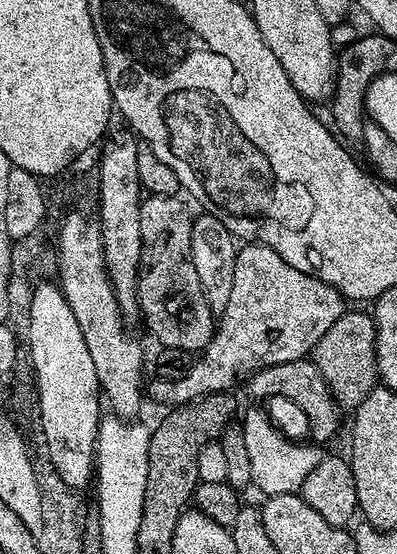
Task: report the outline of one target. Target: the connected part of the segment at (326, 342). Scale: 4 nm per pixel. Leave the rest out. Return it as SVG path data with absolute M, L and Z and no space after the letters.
M346 311L318 339L316 346L312 348L310 360L322 371L322 379L330 387L336 404L341 410L354 411L370 395L372 389L377 388L378 378L376 376L376 318L371 312L352 313Z

